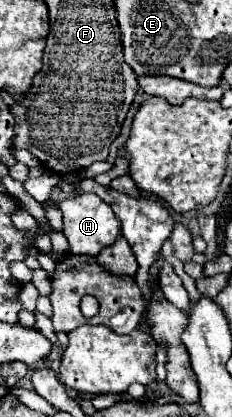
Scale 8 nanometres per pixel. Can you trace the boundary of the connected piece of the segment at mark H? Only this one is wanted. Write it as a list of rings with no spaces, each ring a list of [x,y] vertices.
[[[54,187],[50,191],[50,199],[44,201],[44,209],[56,207],[62,211],[62,231],[70,243],[70,253],[76,255],[98,255],[98,251],[102,251],[102,247],[108,247],[110,243],[114,243],[114,239],[120,235],[120,223],[112,211],[112,207],[108,203],[104,203],[98,195],[92,193],[64,193],[60,187]]]

